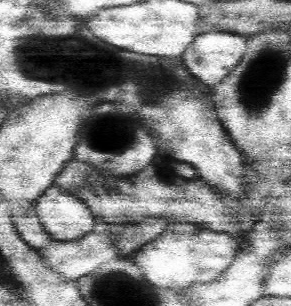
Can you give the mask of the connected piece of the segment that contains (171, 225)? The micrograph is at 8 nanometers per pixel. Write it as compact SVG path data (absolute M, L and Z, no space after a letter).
M168 219L165 229L135 253L135 261L145 269L147 279L160 289L184 289L220 277L239 251L230 233L209 228L209 224Z

